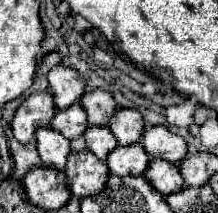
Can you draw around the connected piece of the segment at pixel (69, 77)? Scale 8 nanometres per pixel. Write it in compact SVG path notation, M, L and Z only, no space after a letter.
M63 64L53 66L47 78L49 78L49 90L55 96L55 106L59 110L77 102L85 92L85 78L77 70L67 68Z

